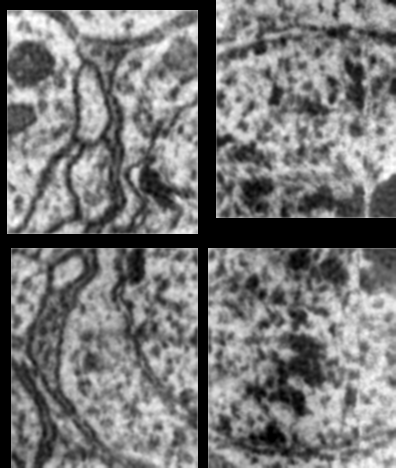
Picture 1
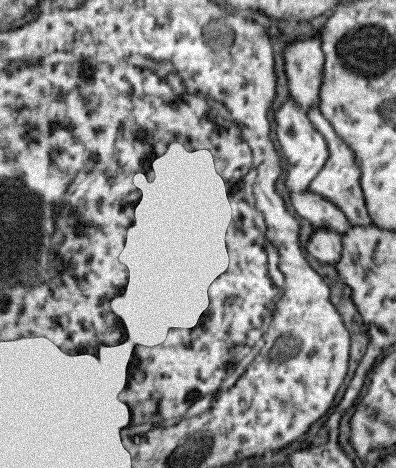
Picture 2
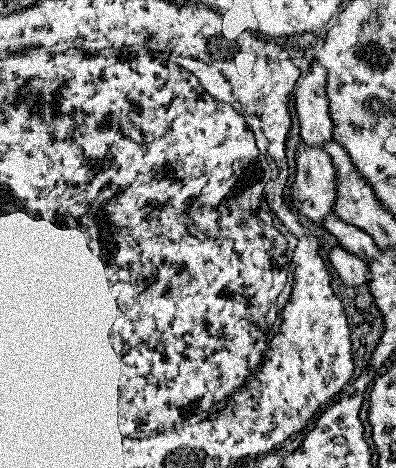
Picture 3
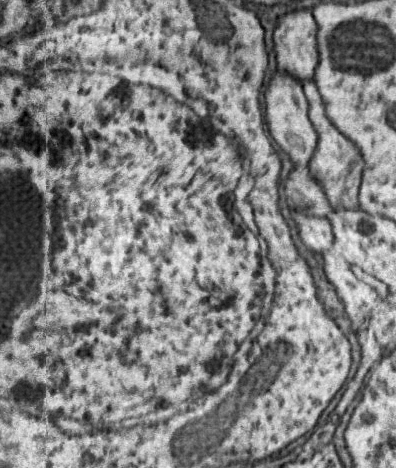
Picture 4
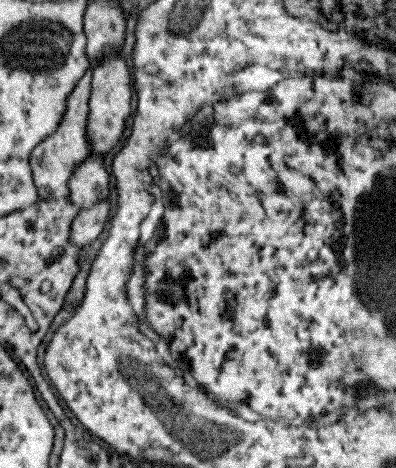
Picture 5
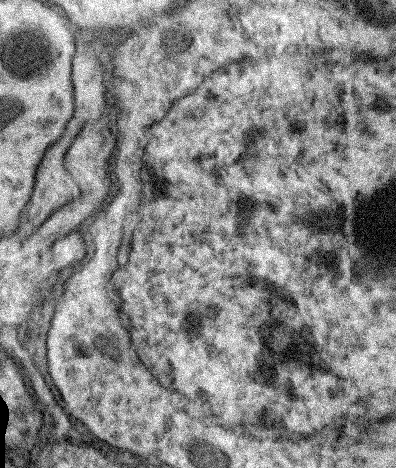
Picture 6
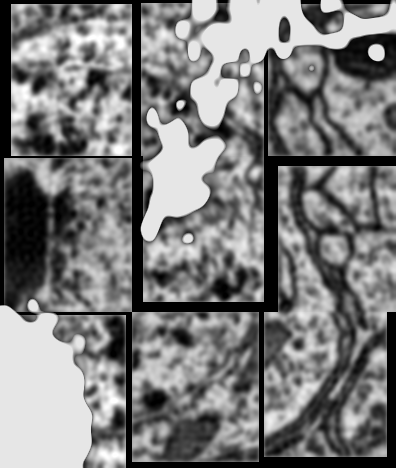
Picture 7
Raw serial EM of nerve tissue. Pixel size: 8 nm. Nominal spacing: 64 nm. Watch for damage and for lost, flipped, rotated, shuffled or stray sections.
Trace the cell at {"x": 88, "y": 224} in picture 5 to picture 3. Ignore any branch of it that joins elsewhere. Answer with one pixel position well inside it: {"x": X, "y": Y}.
{"x": 354, "y": 271}

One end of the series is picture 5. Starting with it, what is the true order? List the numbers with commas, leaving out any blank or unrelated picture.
5, 4, 7, 2, 6, 1, 3

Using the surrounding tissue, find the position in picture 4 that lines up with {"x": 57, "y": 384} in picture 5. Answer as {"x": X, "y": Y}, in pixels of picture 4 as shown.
{"x": 338, "y": 384}

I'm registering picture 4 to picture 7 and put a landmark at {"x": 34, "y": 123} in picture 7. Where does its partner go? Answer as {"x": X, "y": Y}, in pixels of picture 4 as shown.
{"x": 23, "y": 120}

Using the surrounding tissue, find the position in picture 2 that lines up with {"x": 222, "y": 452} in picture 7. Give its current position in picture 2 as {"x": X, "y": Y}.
{"x": 227, "y": 459}

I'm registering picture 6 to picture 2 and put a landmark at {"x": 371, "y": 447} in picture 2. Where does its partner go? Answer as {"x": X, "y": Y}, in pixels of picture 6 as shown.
{"x": 24, "y": 447}

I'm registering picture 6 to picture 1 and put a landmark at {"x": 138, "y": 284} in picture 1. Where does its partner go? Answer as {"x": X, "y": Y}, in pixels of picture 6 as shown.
{"x": 127, "y": 271}

